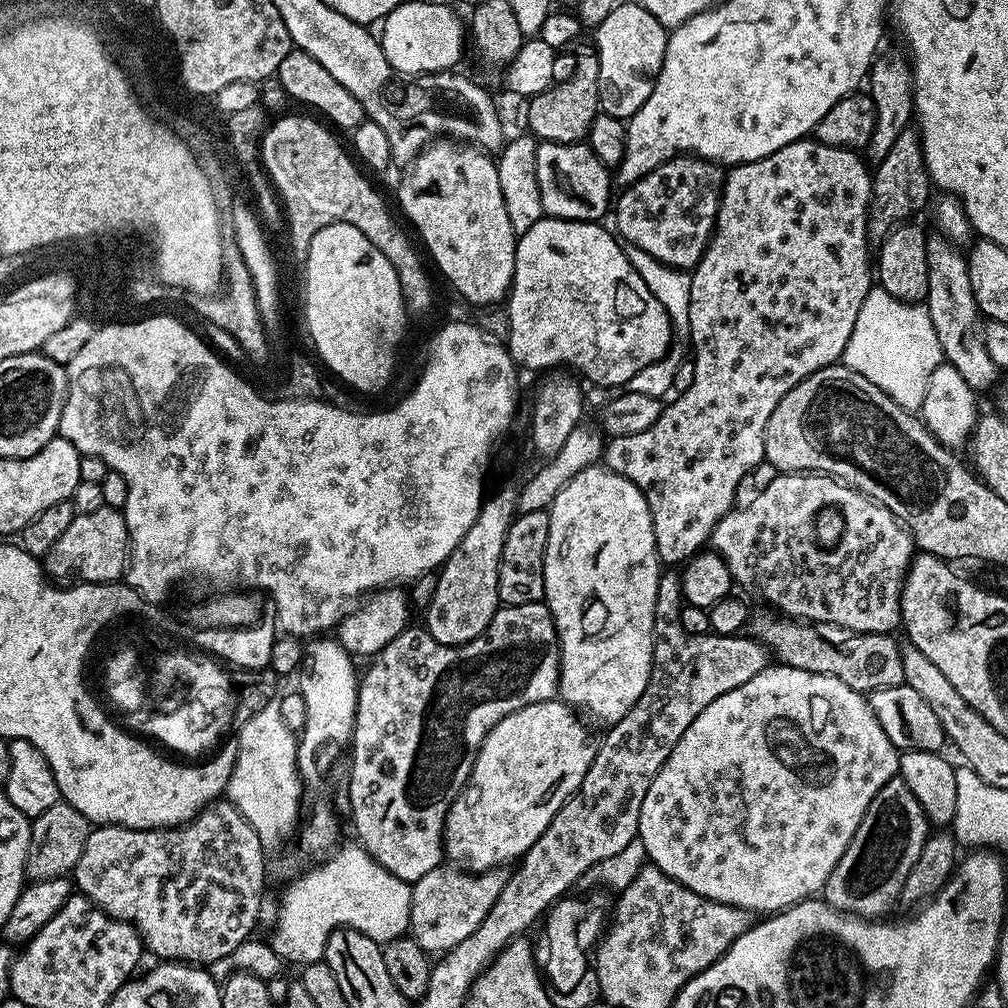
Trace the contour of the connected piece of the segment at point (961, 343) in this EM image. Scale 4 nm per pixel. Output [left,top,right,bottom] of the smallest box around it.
[926,235,1002,394]

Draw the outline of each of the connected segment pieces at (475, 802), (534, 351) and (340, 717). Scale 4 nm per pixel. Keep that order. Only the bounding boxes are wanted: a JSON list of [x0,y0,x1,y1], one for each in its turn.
[[444,698,597,874],[506,218,673,389],[296,638,358,786]]

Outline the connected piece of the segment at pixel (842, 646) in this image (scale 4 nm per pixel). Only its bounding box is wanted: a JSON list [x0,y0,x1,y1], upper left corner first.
[750,610,904,694]

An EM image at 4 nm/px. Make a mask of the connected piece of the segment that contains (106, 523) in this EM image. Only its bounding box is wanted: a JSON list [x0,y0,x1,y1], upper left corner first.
[42,506,130,584]

